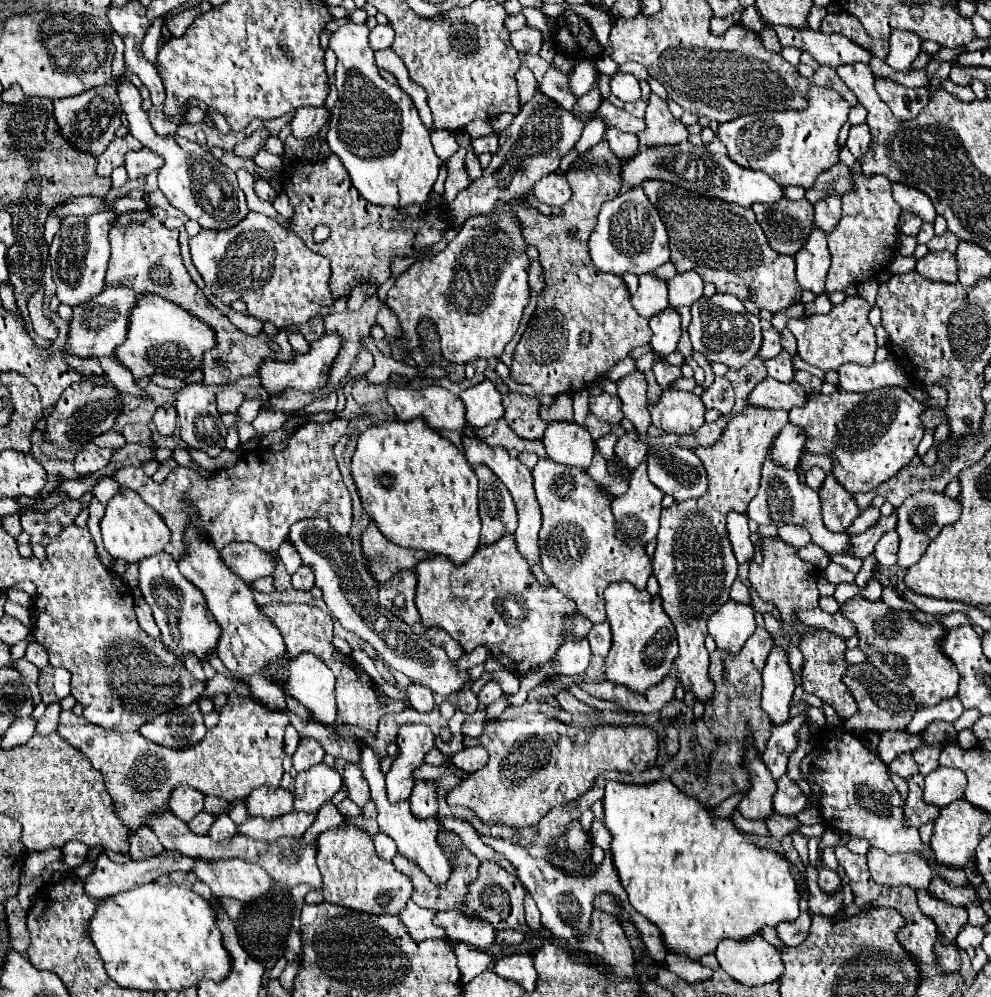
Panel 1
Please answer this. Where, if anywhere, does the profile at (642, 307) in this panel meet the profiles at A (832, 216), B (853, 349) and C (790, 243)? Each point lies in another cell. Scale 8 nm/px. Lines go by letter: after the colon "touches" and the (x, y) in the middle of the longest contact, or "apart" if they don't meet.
A: apart
B: apart
C: apart

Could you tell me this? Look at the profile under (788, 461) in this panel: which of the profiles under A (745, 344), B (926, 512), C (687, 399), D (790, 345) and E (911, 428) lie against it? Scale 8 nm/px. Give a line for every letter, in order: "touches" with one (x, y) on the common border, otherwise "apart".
A: apart
B: apart
C: apart
D: apart
E: touches (802, 431)

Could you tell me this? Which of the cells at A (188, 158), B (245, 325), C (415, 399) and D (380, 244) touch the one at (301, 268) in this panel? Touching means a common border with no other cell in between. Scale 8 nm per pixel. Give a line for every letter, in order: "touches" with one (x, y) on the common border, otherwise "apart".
A: touches (226, 228)
B: touches (254, 317)
C: apart
D: touches (320, 255)

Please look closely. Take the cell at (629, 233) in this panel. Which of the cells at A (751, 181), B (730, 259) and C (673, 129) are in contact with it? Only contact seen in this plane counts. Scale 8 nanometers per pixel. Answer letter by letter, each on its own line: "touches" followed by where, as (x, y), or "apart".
A: touches (632, 187)
B: touches (660, 219)
C: apart

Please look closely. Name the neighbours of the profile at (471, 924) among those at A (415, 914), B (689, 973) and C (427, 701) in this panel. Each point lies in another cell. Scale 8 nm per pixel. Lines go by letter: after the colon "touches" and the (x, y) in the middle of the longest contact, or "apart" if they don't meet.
A: touches (437, 925)
B: apart
C: apart

